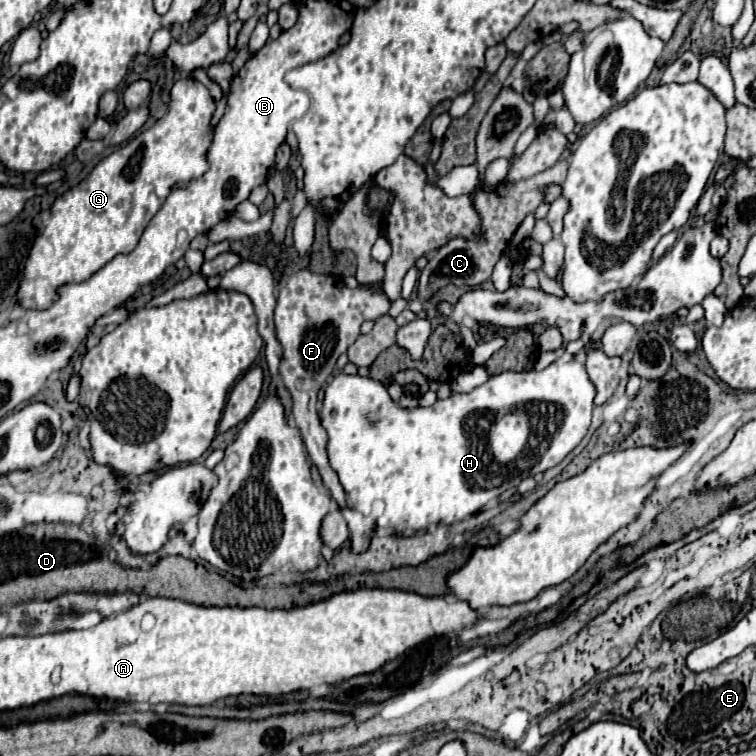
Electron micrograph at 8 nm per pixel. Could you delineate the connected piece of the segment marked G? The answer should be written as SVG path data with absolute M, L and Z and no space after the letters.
M180 78L174 82L170 90L170 102L164 118L156 120L154 126L140 132L134 142L122 146L120 150L112 152L70 192L56 198L54 206L46 212L36 216L36 240L30 250L26 268L24 268L24 282L20 284L20 304L24 308L48 308L58 296L56 288L64 284L84 282L96 270L100 270L106 262L110 262L118 254L128 254L136 248L144 228L162 208L164 200L168 198L174 186L188 186L192 180L200 178L208 170L208 162L204 158L210 142L210 118L214 114L214 100L204 84L194 78Z

